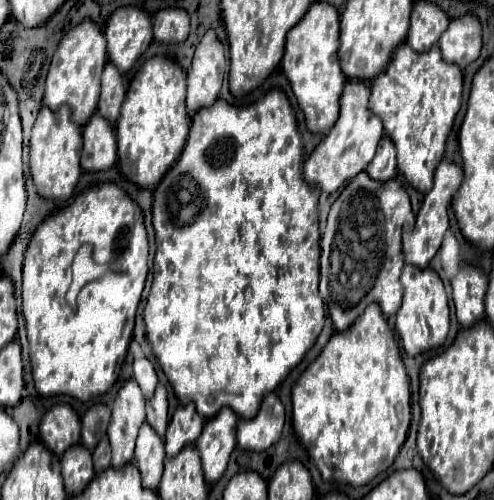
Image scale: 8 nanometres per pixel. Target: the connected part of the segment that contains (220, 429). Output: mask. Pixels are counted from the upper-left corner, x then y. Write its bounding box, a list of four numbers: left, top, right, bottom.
[197,407,237,483]

